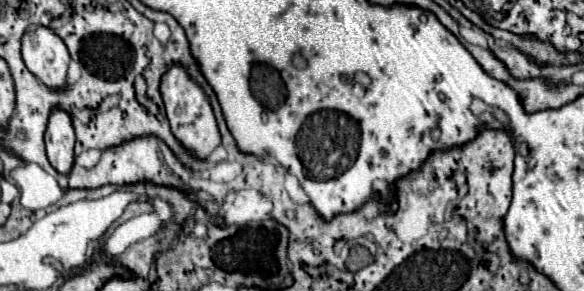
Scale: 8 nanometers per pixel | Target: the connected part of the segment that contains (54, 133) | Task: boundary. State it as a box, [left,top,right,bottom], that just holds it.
[44,110,74,174]

